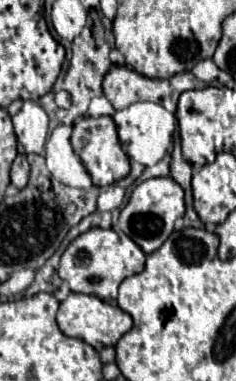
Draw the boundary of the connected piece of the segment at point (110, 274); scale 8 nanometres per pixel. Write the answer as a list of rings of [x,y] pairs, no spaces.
[[[93,227],[87,233],[79,235],[61,255],[61,267],[59,277],[69,283],[69,289],[73,293],[87,293],[95,295],[103,301],[117,299],[117,287],[123,279],[141,273],[145,267],[145,253],[143,249],[129,239],[123,231],[115,229],[101,229]]]

